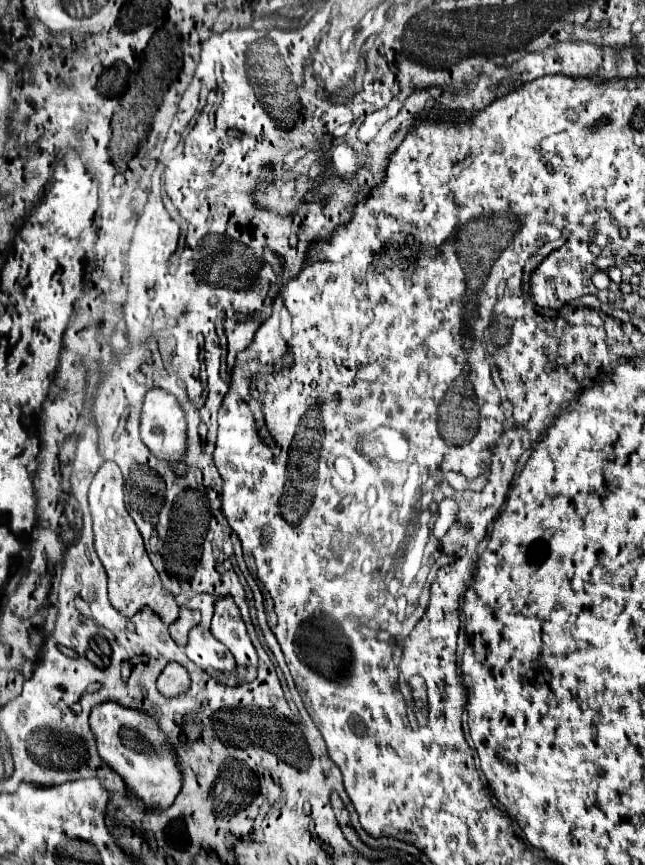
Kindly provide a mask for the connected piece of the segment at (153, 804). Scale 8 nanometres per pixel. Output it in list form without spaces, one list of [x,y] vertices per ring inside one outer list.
[[[115,702],[95,706],[91,710],[89,724],[95,734],[99,756],[123,778],[127,790],[143,802],[145,810],[169,808],[179,794],[181,774],[175,766],[173,750],[157,724],[147,714],[123,708]]]

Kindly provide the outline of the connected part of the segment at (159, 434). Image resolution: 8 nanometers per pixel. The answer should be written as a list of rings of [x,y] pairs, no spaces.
[[[155,388],[145,396],[143,402],[143,416],[141,416],[141,440],[147,444],[147,448],[159,458],[165,460],[173,466],[173,470],[177,474],[185,474],[185,468],[179,464],[179,460],[183,458],[183,450],[185,450],[185,440],[187,440],[187,424],[185,424],[185,416],[181,406],[177,404],[175,396],[171,396],[169,392]]]

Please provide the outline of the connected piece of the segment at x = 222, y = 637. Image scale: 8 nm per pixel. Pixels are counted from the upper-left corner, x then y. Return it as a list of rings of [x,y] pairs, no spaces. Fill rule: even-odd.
[[[229,594],[217,596],[217,600],[215,600],[211,632],[221,644],[225,644],[231,650],[231,654],[237,660],[239,674],[233,674],[233,686],[253,682],[257,678],[259,658],[257,658],[257,652],[247,634],[241,612]]]

